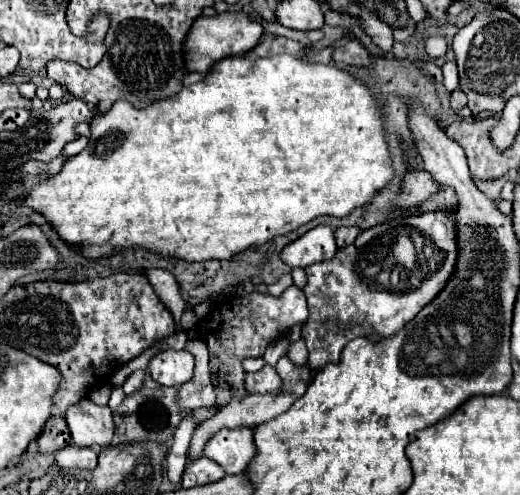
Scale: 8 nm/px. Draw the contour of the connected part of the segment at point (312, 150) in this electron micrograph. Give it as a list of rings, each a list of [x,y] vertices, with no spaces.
[[[276,54],[254,60],[244,56],[232,56],[216,62],[208,70],[206,80],[184,86],[182,92],[178,92],[178,96],[170,96],[170,100],[158,100],[158,104],[150,104],[150,108],[134,108],[132,104],[118,100],[118,104],[112,104],[110,112],[98,112],[90,122],[88,146],[80,154],[70,156],[56,176],[48,176],[44,182],[32,186],[22,206],[40,212],[66,244],[82,248],[82,256],[90,260],[110,258],[116,252],[138,246],[146,252],[154,252],[160,256],[176,256],[186,262],[202,262],[210,258],[232,258],[234,254],[250,246],[260,246],[274,236],[288,234],[298,226],[314,220],[316,216],[348,216],[356,206],[366,204],[390,180],[392,164],[386,150],[384,126],[376,98],[352,74],[336,66],[310,64],[290,54]]]

